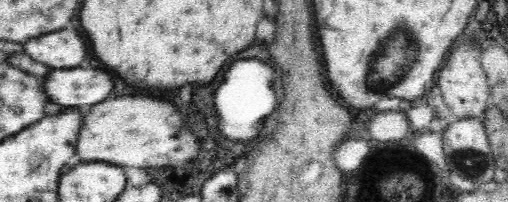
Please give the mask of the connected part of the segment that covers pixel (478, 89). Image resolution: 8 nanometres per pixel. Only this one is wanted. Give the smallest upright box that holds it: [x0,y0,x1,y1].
[438,45,491,121]

